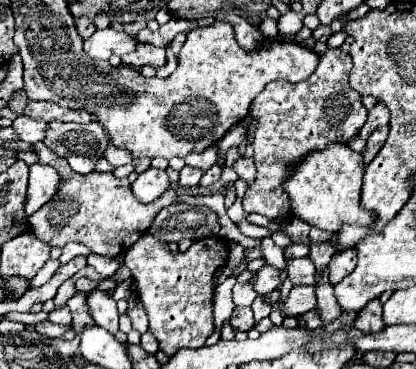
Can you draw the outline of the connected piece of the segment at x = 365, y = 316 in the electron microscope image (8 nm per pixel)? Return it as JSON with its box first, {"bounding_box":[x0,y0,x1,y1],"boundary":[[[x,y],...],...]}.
{"bounding_box":[356,300,386,334],"boundary":[[[372,300],[360,310],[356,318],[356,328],[364,334],[376,334],[378,330],[382,330],[382,326],[386,326],[382,322],[382,304],[380,300]]]}

